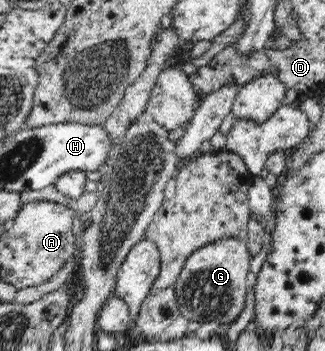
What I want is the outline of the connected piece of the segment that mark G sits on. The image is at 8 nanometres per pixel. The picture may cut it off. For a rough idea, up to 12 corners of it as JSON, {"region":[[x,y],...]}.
{"region":[[247,241],[193,251],[173,285],[189,321],[230,323],[245,307]]}

